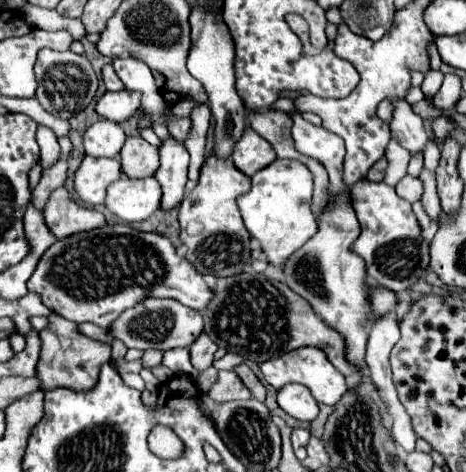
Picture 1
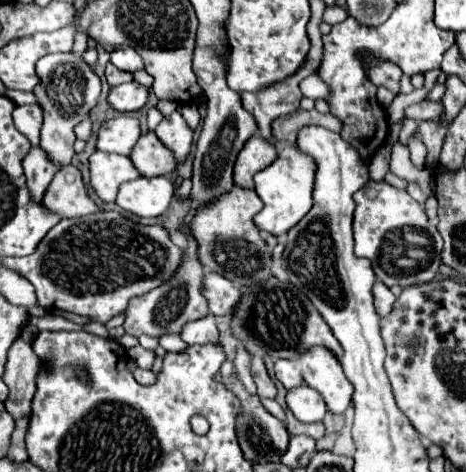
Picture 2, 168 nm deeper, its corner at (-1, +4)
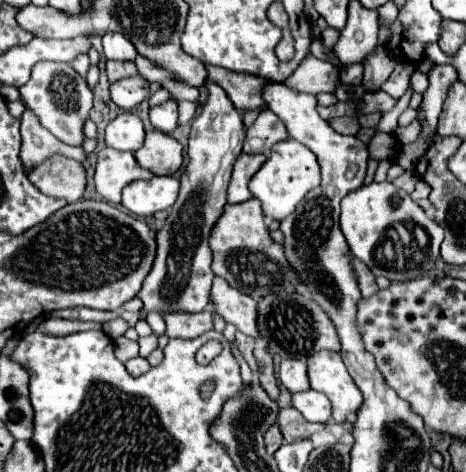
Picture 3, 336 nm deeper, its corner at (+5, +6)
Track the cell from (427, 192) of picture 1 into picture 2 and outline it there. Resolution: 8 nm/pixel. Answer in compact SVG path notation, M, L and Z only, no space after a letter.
M412 135L412 137L408 139L408 149L410 149L412 161L416 163L416 167L424 165L424 161L426 161L426 147L424 147L424 143L420 141L418 135Z

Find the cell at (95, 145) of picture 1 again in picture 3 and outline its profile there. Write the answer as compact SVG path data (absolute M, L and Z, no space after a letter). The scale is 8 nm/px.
M132 111L120 113L106 127L106 145L118 151L136 151L144 143L144 125Z

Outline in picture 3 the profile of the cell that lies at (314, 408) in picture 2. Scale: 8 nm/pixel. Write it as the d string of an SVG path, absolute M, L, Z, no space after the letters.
M314 389L292 393L292 407L296 407L302 417L312 423L328 423L332 419L328 397Z

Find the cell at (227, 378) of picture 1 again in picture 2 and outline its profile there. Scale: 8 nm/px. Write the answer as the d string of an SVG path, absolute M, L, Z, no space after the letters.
M244 345L238 347L238 355L234 359L234 365L236 365L236 371L238 371L238 377L240 381L246 385L246 389L250 393L256 393L256 385L254 385L254 379L250 375L250 361L252 361L252 355L248 353L248 349Z

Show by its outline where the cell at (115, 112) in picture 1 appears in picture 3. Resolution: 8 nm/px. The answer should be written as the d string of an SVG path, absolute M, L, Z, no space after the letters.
M140 75L120 79L110 85L110 97L120 109L132 111L148 97L148 81L144 81Z

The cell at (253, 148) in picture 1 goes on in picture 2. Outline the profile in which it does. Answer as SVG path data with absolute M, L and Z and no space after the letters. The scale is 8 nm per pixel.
M250 137L246 147L238 153L236 165L234 165L234 185L242 189L252 189L254 181L252 177L268 167L276 159L276 147L270 147L266 139L262 137Z

